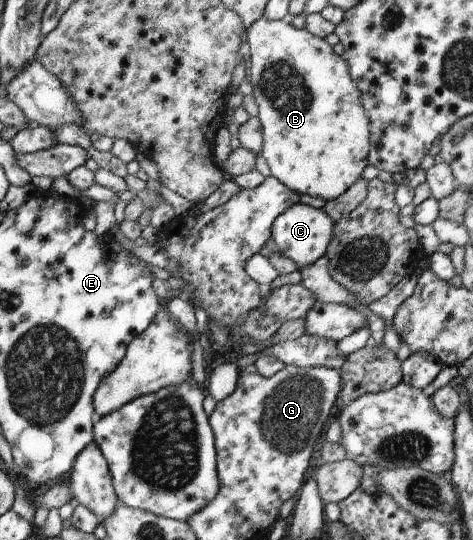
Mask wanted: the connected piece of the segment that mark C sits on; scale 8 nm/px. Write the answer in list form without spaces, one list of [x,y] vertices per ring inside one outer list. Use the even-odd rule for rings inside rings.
[[[301,202],[286,209],[274,223],[273,241],[277,243],[283,256],[288,257],[297,265],[301,272],[303,267],[313,265],[327,253],[330,241],[334,237],[334,220],[324,209],[314,208]]]

